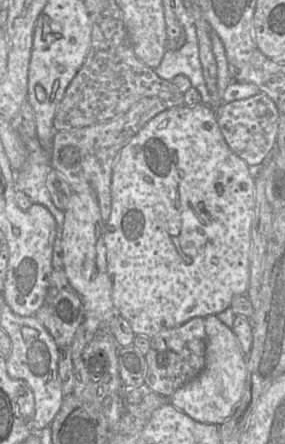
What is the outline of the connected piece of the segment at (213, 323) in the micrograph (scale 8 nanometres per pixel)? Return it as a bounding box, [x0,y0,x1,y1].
[170,315,247,425]

